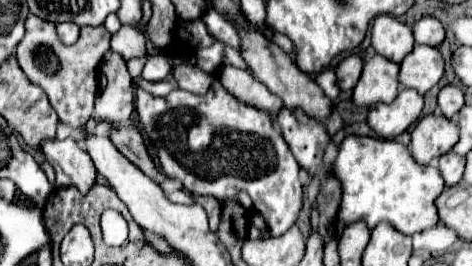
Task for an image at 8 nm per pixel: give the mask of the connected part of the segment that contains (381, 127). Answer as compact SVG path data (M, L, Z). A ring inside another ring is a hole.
M403 88L391 104L375 104L369 108L367 122L381 138L403 134L421 114L423 96L413 88Z

